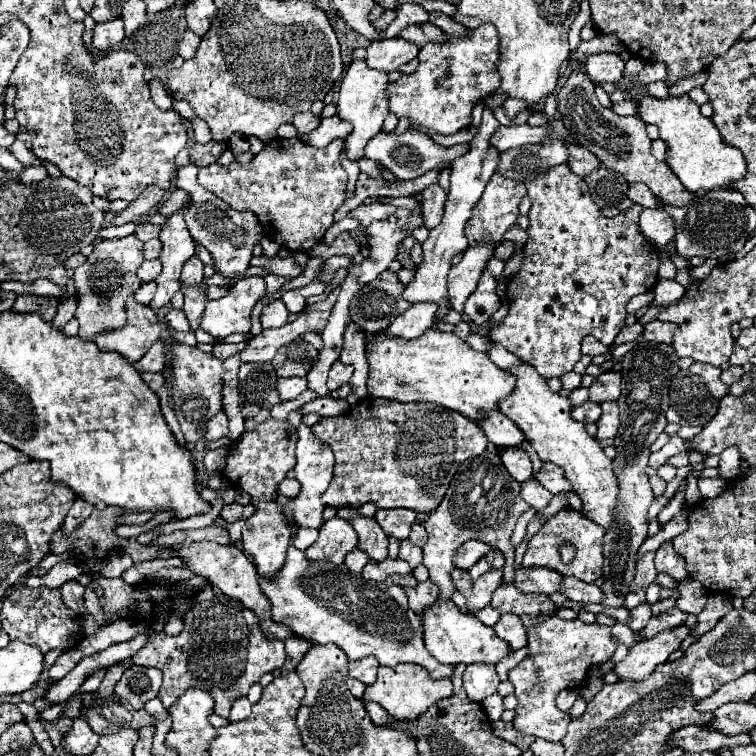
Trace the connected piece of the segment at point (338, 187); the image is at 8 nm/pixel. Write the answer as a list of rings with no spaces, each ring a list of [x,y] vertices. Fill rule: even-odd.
[[[274,139],[248,163],[220,167],[212,163],[198,173],[198,183],[226,201],[236,211],[252,211],[262,223],[264,235],[296,253],[308,253],[318,245],[334,223],[334,211],[346,199],[346,171],[340,165],[344,141],[336,139],[328,147],[312,147],[300,139]]]

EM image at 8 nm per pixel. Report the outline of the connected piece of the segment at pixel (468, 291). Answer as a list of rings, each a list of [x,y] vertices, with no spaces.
[[[480,241],[464,251],[464,259],[454,265],[448,273],[448,295],[452,301],[452,309],[462,313],[466,299],[476,291],[476,285],[486,269],[486,263],[494,257],[496,251],[494,241]]]

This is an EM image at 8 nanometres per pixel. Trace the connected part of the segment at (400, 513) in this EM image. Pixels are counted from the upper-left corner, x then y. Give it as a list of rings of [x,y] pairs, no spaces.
[[[378,509],[374,517],[388,537],[400,541],[408,537],[410,527],[416,521],[416,513],[412,509]]]

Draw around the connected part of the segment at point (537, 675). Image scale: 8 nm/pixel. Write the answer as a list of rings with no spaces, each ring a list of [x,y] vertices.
[[[556,615],[544,619],[538,625],[526,627],[526,637],[526,659],[508,673],[508,679],[516,687],[514,695],[518,699],[514,729],[522,735],[532,735],[546,741],[562,741],[568,731],[570,717],[556,707],[556,695],[562,689],[580,687],[584,683],[584,677],[588,679],[590,675],[590,667],[600,665],[612,657],[618,641],[610,637],[610,627],[602,627],[598,623],[588,625],[580,619],[564,621]]]

